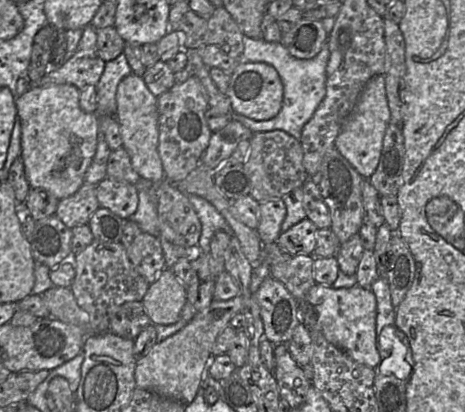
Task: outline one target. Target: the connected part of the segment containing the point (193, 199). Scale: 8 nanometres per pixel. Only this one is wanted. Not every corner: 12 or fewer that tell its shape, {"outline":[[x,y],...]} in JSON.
{"outline":[[184,194],[201,222],[198,247],[210,253],[211,238],[223,230],[234,235],[227,221],[210,202]]}

